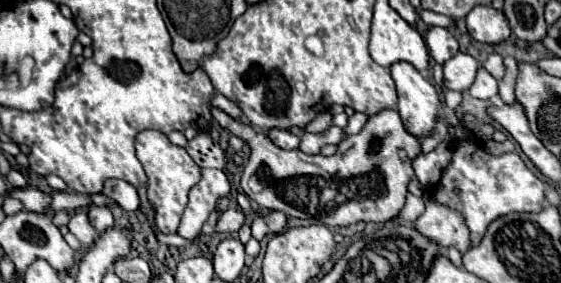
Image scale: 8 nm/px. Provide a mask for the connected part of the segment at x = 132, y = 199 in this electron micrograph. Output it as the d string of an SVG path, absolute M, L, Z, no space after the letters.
M109 179L105 181L105 189L103 193L107 197L111 197L121 209L125 211L135 211L139 207L139 195L137 189L133 185L129 185L127 181L121 179Z

